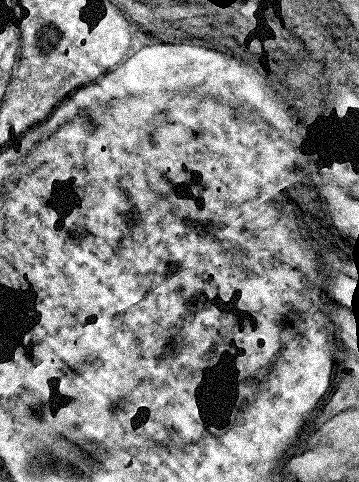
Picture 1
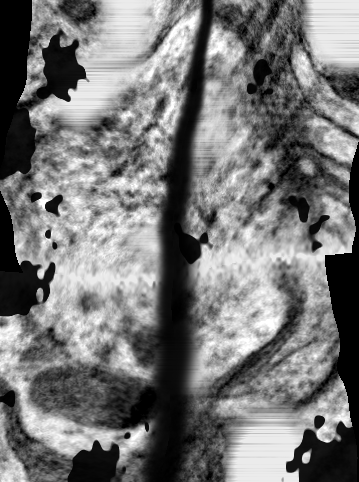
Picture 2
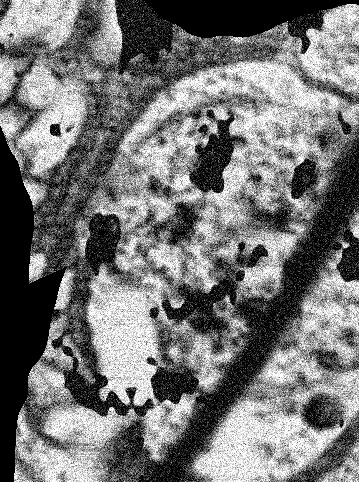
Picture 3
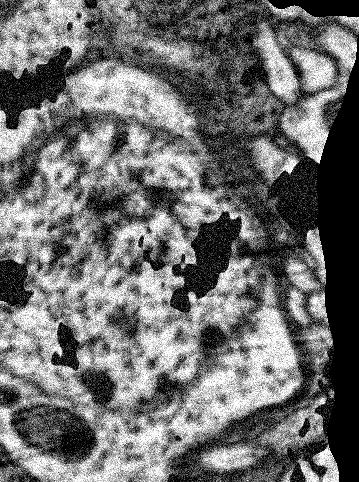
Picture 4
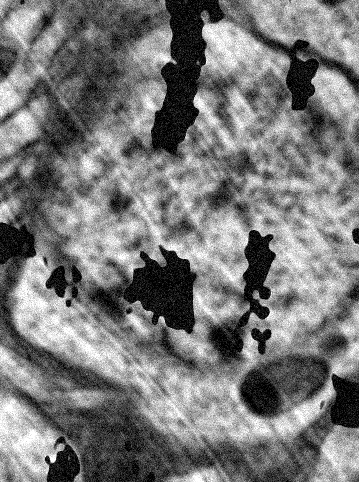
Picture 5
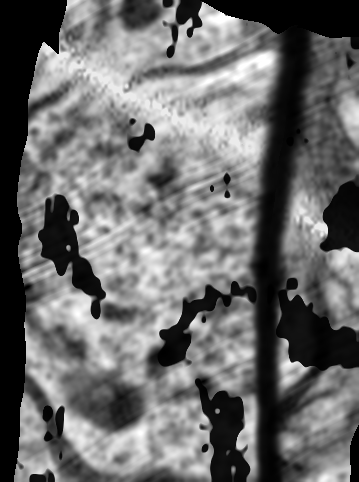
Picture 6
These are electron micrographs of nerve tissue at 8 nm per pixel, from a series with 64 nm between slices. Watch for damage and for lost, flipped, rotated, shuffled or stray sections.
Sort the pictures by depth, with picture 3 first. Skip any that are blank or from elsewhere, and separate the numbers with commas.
3, 1, 6, 2, 5, 4

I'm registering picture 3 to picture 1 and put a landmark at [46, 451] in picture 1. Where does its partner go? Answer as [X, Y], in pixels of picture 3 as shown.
[315, 395]

